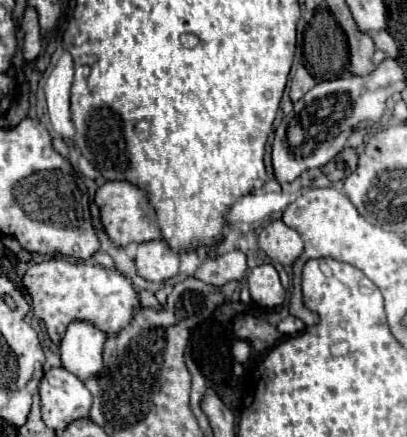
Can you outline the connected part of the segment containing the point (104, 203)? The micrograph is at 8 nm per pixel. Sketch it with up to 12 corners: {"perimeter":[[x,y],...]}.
{"perimeter":[[107,181],[95,203],[117,247],[161,239],[147,195]]}

